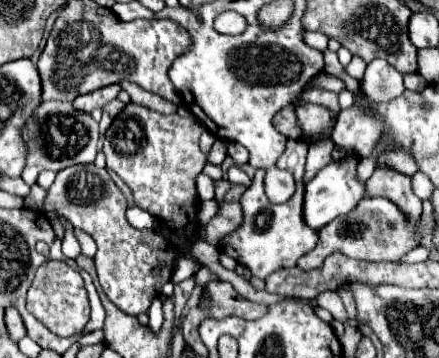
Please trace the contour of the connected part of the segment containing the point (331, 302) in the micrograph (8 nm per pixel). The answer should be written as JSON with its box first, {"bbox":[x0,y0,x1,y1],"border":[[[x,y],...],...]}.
{"bbox":[316,293,348,325],"border":[[[322,293],[322,295],[316,297],[316,303],[318,303],[320,307],[328,309],[328,311],[334,315],[334,319],[338,319],[340,323],[346,325],[346,319],[348,319],[348,317],[346,317],[344,305],[342,305],[342,301],[340,301],[340,297],[338,297],[336,293]]]}

